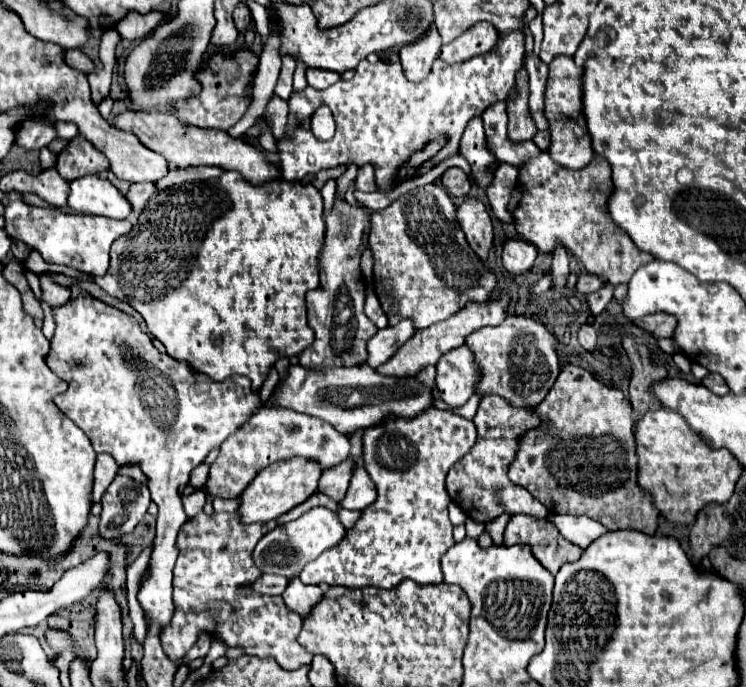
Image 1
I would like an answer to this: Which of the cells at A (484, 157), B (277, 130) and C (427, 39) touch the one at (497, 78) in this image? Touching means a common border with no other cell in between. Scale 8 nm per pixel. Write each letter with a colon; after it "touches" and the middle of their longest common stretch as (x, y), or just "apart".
A: touches (464, 130)
B: touches (285, 123)
C: touches (412, 80)

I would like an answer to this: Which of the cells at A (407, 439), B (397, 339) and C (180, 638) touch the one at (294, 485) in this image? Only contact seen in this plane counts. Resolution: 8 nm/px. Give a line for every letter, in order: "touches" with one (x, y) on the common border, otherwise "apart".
A: apart
B: apart
C: touches (252, 523)

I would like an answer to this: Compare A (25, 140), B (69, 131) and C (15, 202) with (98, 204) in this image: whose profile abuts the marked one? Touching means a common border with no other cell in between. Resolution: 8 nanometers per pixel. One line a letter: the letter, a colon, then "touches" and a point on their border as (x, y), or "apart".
A: apart
B: apart
C: touches (98, 215)

